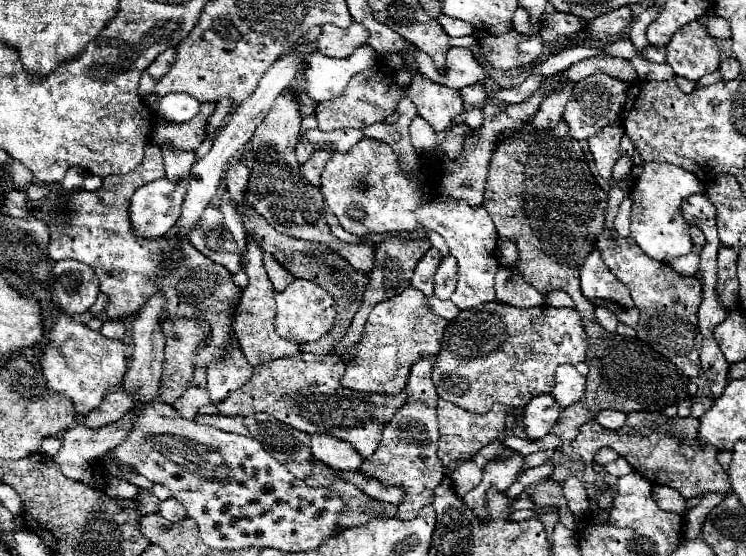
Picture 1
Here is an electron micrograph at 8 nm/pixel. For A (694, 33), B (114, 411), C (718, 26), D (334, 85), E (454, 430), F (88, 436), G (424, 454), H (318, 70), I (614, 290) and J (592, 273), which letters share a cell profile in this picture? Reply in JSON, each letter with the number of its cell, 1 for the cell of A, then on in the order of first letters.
{"A":1,"B":2,"C":3,"D":4,"E":5,"F":6,"G":7,"H":4,"I":8,"J":8}

